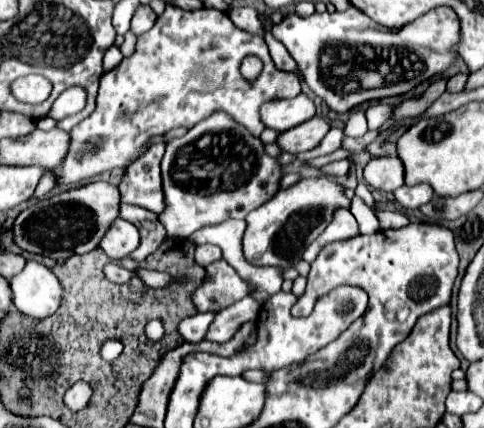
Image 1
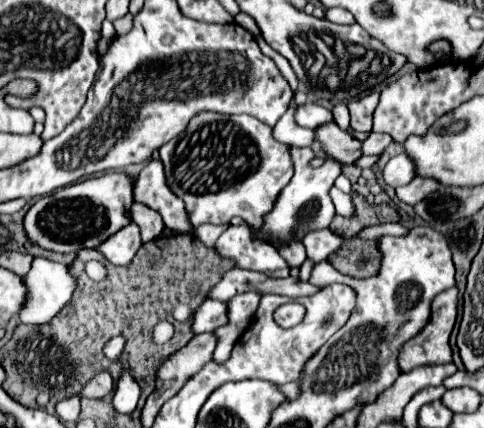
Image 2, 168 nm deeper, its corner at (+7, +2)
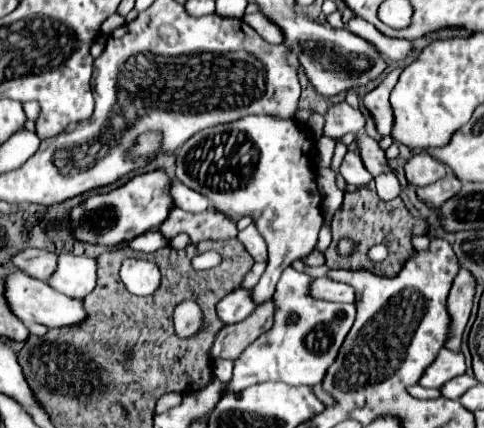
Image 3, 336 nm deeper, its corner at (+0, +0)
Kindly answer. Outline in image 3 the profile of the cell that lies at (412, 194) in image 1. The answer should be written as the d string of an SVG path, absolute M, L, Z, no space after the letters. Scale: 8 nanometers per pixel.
M451 174L451 178L447 176L445 180L439 180L431 186L425 186L425 188L417 188L417 196L419 200L427 202L427 204L433 204L433 206L441 206L445 204L449 198L453 198L457 192L461 190L461 180Z

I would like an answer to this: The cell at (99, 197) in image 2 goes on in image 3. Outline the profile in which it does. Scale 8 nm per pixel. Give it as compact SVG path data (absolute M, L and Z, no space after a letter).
M159 168L135 176L125 186L109 194L91 196L87 202L71 210L71 220L75 222L75 238L89 244L117 246L161 226L167 220L169 212L175 208L175 202L171 198L171 182L173 180L169 178L169 174Z

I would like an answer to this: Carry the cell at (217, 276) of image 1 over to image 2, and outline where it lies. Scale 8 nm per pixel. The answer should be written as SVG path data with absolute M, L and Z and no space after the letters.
M230 268L224 272L222 280L208 292L208 298L228 302L236 294L242 292L258 292L258 294L284 294L290 298L308 296L316 292L308 282L300 282L298 278L270 278L262 272L244 270L244 268Z

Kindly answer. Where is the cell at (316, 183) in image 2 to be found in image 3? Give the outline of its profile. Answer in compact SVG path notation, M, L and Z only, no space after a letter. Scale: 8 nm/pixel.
M355 150L346 153L340 165L339 172L346 183L356 187L367 186L373 180L373 176L363 166L361 156Z

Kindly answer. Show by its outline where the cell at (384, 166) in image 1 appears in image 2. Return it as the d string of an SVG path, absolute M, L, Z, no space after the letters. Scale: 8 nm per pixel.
M398 154L388 160L388 164L382 170L384 184L396 188L402 184L408 184L408 180L414 178L414 164L408 158L408 154Z

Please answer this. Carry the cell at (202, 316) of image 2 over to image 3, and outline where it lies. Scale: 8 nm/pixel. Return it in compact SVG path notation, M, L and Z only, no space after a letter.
M237 288L231 294L227 294L219 304L217 304L217 314L225 324L235 324L245 320L253 310L257 308L257 304L251 298L251 290L245 288Z

